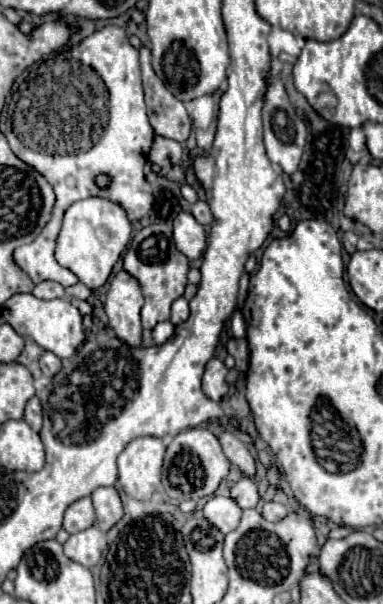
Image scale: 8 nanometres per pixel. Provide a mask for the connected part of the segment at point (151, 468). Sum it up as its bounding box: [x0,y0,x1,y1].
[118,436,166,500]

